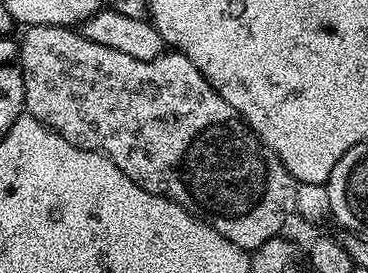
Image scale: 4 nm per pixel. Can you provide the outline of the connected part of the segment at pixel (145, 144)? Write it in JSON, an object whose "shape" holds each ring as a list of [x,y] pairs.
{"shape":[[[34,24],[25,32],[28,33],[22,38],[19,37],[18,43],[20,45],[20,69],[24,75],[24,106],[27,115],[33,116],[47,128],[52,129],[62,138],[66,138],[66,142],[87,152],[100,152],[106,158],[110,158],[118,166],[118,170],[122,170],[126,178],[138,182],[142,190],[150,190],[150,194],[164,196],[170,202],[182,206],[192,215],[199,216],[201,220],[207,220],[211,228],[218,230],[222,238],[230,238],[234,246],[254,250],[265,244],[267,240],[277,239],[283,233],[280,231],[283,230],[288,215],[291,217],[296,210],[298,182],[288,173],[286,166],[282,166],[276,152],[261,144],[256,133],[245,124],[244,117],[234,110],[234,106],[230,106],[230,102],[226,102],[220,97],[219,92],[212,89],[210,82],[206,82],[206,78],[196,69],[194,62],[190,62],[188,56],[175,50],[168,50],[156,60],[130,58],[130,54],[122,54],[122,50],[110,50],[110,46],[98,46],[98,42],[90,42],[79,31],[59,24]]]}

